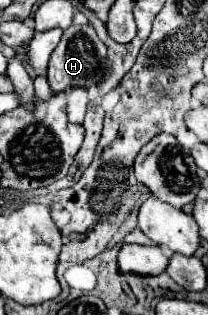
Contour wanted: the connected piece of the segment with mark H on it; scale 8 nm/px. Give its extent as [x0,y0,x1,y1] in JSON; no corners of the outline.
[48,26,108,94]

